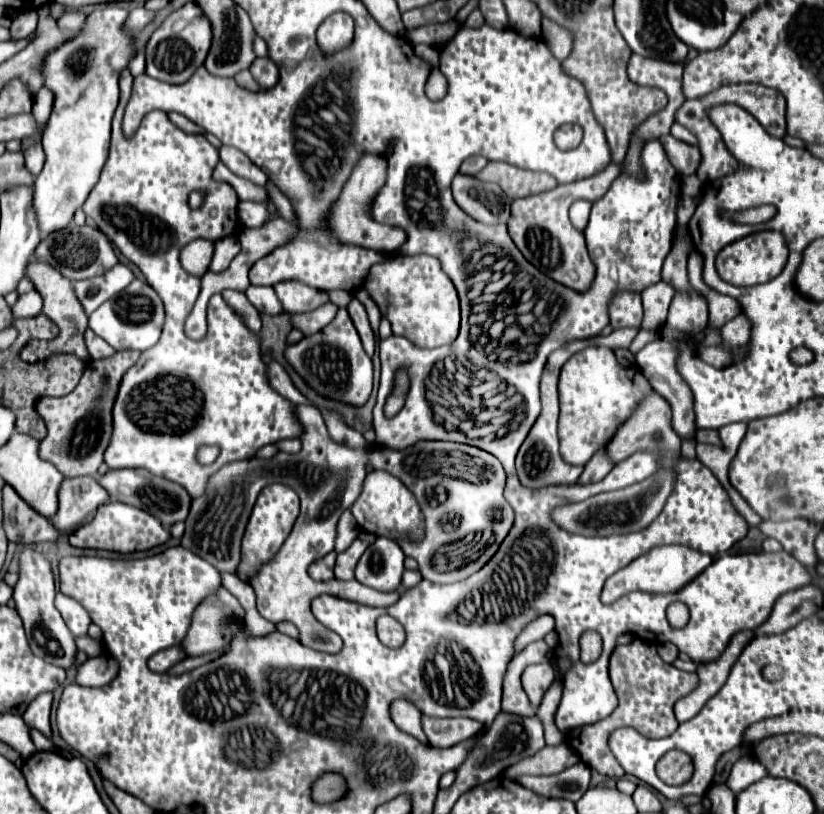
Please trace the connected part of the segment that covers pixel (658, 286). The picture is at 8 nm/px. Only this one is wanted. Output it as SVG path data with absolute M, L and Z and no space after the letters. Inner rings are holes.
M659 281L651 287L647 287L641 297L643 297L643 309L645 309L645 317L643 317L643 329L659 329L665 319L667 319L667 309L669 309L669 303L675 295L675 289L665 283L665 281Z

